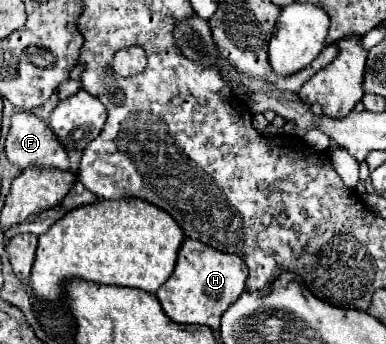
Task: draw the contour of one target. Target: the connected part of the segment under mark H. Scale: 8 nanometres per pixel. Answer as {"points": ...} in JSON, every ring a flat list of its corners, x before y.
{"points":[[186,238,172,276,158,288,156,298,162,304,166,316,178,324,202,324,208,328,220,328,220,318,224,310,240,298,244,292,244,282,248,278,248,268,244,260,234,254,218,252,198,240]]}

